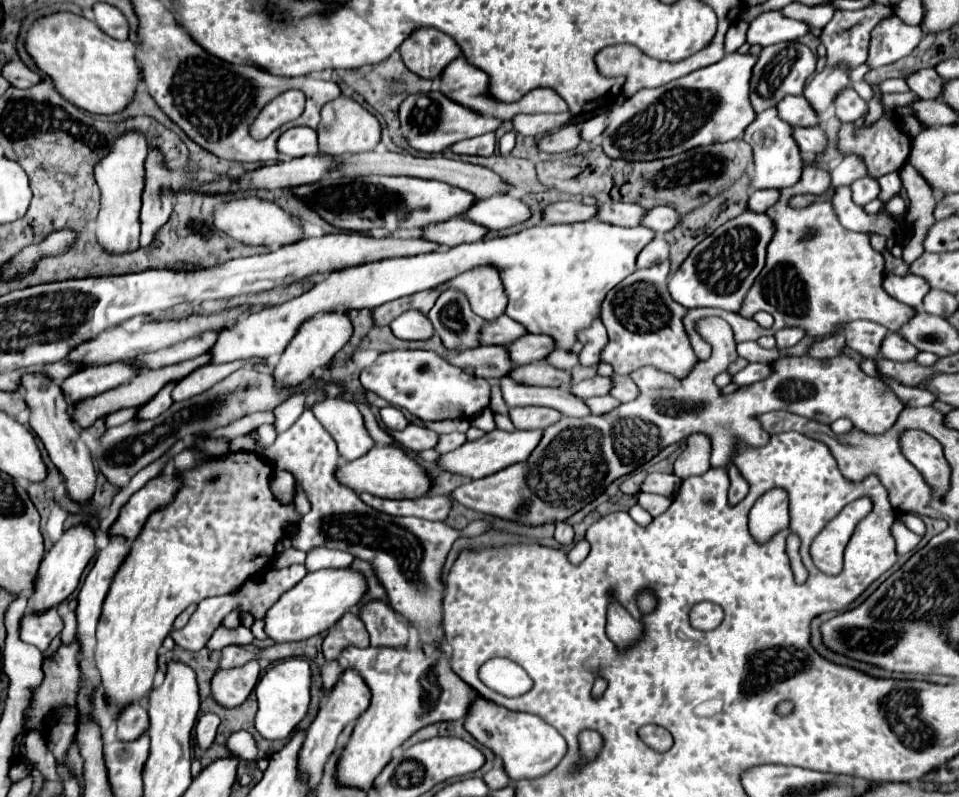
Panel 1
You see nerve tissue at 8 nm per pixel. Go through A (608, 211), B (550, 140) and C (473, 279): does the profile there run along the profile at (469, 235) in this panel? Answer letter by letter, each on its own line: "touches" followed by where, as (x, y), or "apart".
A: apart
B: apart
C: apart

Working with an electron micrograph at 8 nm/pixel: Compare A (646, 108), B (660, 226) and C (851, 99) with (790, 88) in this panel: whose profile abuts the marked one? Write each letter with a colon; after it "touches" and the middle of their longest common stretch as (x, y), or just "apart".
A: touches (749, 87)
B: apart
C: apart

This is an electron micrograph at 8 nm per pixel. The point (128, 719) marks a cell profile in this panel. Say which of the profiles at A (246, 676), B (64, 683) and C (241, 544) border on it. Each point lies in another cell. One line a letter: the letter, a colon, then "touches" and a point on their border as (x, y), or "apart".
A: apart
B: apart
C: touches (129, 703)

